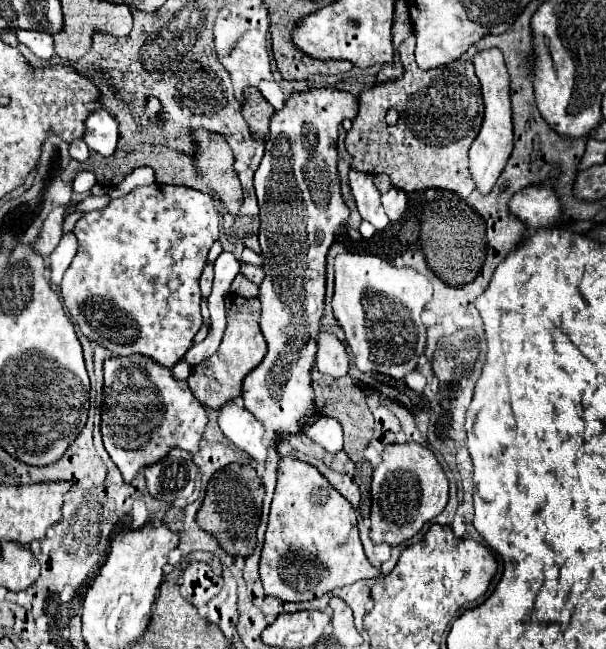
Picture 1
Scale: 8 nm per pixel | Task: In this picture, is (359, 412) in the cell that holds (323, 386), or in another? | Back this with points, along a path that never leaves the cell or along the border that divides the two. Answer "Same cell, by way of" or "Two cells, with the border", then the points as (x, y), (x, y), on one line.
Same cell, by way of (336, 397)

